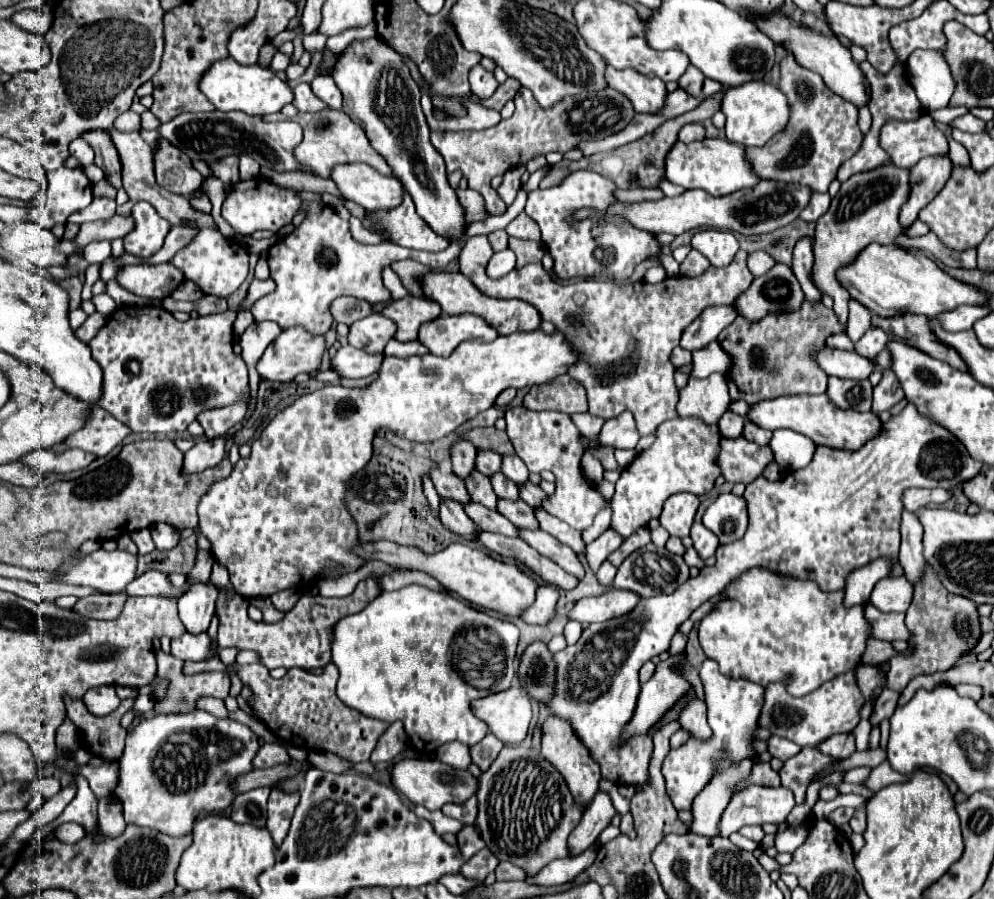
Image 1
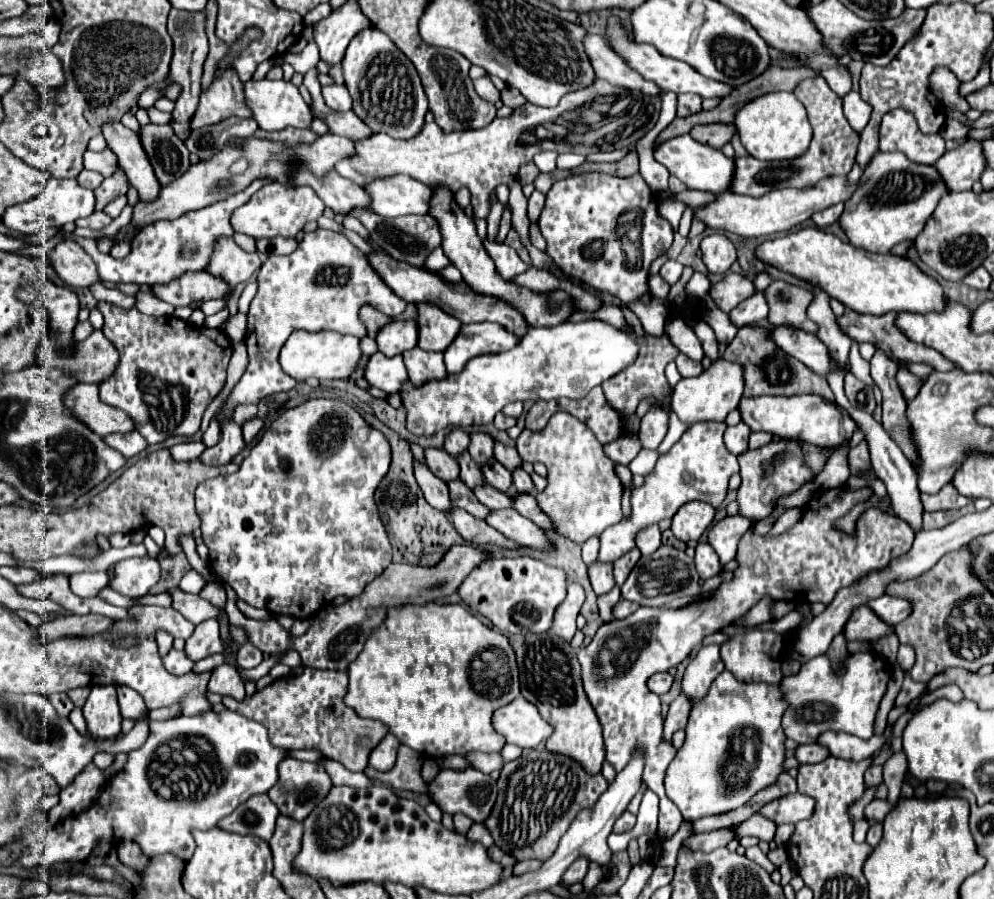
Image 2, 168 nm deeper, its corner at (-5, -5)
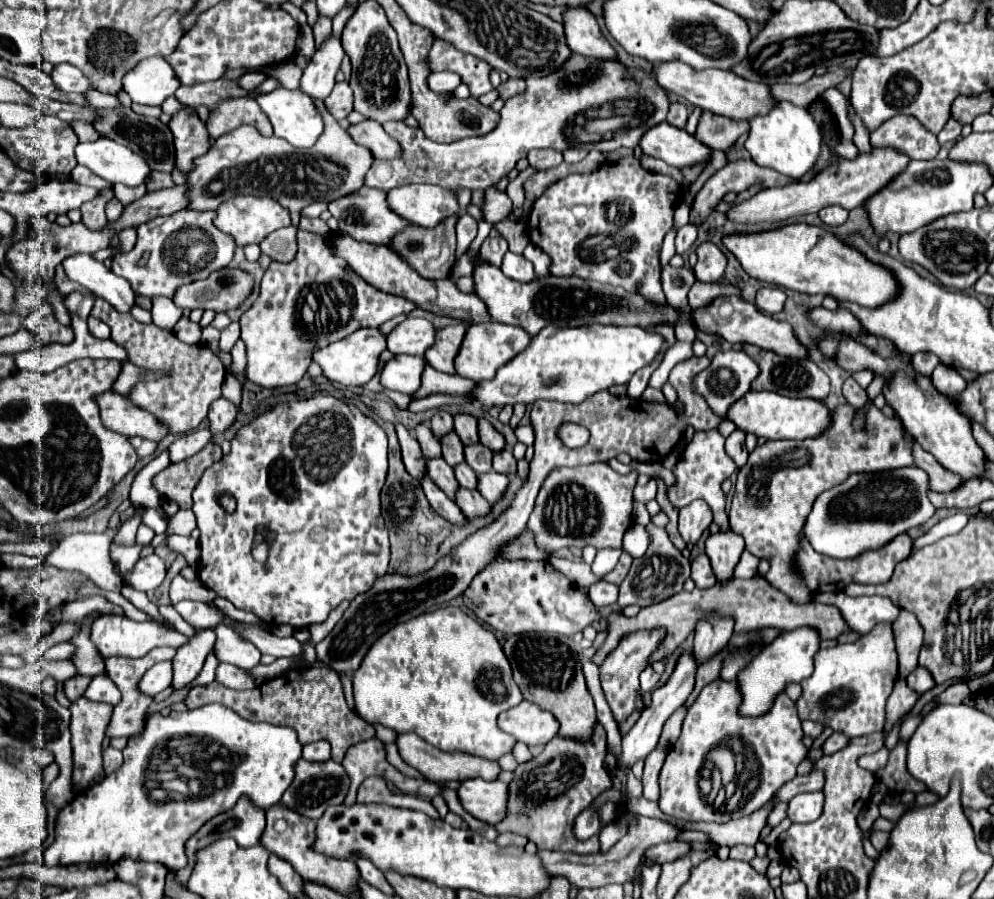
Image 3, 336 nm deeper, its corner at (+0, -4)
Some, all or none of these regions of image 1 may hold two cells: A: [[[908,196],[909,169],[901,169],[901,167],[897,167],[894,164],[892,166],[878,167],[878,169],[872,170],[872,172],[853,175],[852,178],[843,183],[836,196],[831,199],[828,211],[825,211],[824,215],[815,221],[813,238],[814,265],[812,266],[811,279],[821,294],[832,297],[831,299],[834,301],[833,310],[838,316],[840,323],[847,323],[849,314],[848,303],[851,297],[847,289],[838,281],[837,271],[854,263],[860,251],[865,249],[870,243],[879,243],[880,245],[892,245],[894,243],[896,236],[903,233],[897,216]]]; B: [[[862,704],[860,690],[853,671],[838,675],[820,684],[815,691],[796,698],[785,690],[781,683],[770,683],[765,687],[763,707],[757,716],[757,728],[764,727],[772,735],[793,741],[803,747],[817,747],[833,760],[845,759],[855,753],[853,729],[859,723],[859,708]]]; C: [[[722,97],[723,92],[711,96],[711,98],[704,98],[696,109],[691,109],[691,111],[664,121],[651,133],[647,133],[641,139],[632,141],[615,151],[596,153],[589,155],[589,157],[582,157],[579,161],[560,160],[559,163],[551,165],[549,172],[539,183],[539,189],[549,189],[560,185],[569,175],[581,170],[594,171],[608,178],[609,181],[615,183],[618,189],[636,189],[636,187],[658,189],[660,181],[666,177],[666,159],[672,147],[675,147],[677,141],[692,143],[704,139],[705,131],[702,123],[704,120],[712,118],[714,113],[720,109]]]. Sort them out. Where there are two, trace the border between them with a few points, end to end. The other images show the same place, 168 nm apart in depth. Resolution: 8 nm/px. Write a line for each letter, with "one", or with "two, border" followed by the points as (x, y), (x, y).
A: one
B: two, border (851, 732), (832, 735), (816, 746)
C: two, border (701, 124), (699, 122), (687, 123), (677, 133), (677, 140)

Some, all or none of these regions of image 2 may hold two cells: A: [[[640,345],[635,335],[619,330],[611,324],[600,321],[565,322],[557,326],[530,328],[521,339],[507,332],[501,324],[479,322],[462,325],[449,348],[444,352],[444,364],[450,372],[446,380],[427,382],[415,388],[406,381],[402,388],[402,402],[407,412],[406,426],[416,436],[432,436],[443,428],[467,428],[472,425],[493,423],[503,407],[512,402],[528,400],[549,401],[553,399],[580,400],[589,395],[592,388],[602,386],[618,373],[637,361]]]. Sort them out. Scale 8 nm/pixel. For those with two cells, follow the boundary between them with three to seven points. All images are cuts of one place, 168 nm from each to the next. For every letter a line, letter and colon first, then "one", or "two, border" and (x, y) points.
A: two, border (520, 339), (508, 350), (496, 354), (477, 355), (459, 372), (450, 373)

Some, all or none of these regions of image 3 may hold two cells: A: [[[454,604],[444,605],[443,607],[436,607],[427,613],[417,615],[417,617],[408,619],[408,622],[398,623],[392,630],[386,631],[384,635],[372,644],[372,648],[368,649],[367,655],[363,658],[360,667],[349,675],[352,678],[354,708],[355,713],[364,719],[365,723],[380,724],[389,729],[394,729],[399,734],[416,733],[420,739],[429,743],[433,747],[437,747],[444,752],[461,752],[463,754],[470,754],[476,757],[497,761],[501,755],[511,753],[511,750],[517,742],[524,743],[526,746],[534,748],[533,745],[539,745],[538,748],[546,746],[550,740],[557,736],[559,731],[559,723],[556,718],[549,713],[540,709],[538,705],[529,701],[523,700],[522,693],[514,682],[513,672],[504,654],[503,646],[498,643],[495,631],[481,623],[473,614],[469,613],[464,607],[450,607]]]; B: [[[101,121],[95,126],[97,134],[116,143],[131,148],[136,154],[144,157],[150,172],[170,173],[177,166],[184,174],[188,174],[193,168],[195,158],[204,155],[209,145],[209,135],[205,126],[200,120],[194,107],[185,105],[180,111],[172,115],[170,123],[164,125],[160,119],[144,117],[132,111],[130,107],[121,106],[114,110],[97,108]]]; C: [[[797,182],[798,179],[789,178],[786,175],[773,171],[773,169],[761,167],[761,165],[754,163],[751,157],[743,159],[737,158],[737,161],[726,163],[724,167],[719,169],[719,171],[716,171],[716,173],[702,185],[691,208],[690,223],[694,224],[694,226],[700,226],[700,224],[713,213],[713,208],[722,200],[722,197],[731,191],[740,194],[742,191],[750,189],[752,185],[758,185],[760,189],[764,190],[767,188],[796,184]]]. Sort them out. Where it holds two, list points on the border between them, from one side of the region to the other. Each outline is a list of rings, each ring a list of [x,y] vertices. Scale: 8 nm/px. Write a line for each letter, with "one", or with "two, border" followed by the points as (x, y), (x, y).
A: two, border (522, 701), (504, 710), (496, 718), (497, 725), (517, 741)
B: two, border (168, 125), (167, 127), (172, 135), (176, 165)
C: one

